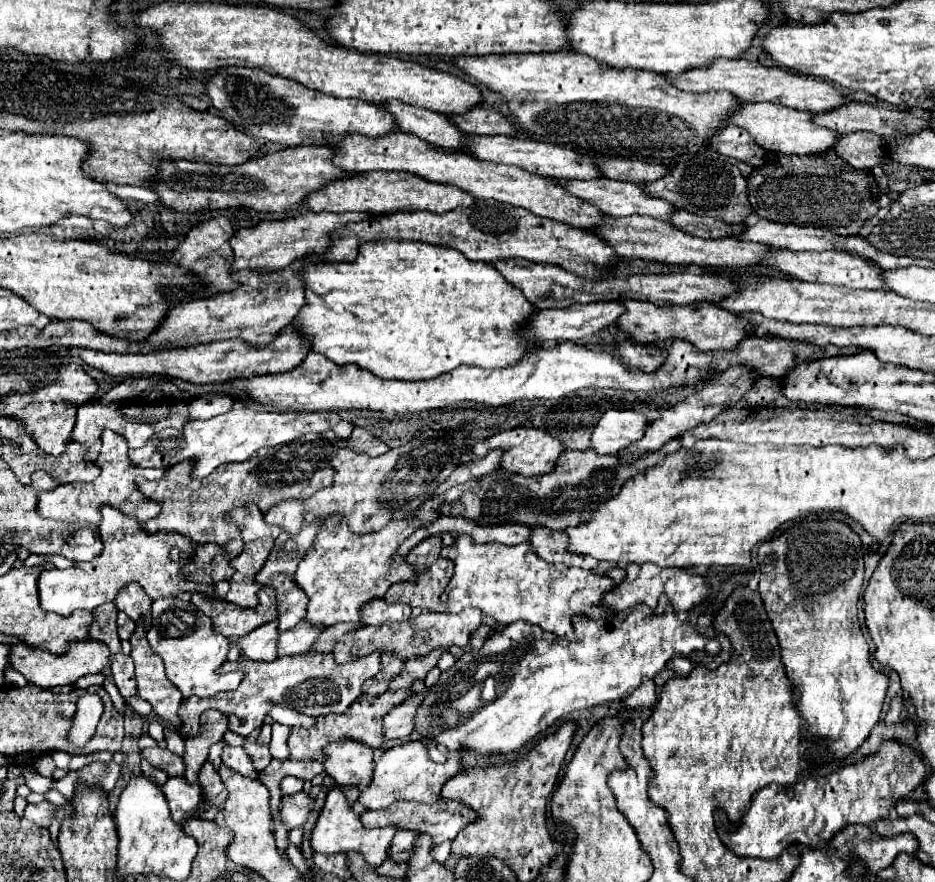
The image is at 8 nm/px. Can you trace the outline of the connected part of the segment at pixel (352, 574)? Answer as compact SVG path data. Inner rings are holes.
M327 517L293 575L293 581L309 597L305 621L311 627L329 627L339 621L359 623L359 611L373 599L381 599L393 583L413 583L415 573L411 565L403 557L393 557L393 553L401 539L405 539L405 531L412 533L418 528L419 523L414 522L412 517L401 517L390 521L377 533L355 535L349 531L345 517ZM379 532L387 539L381 539Z

